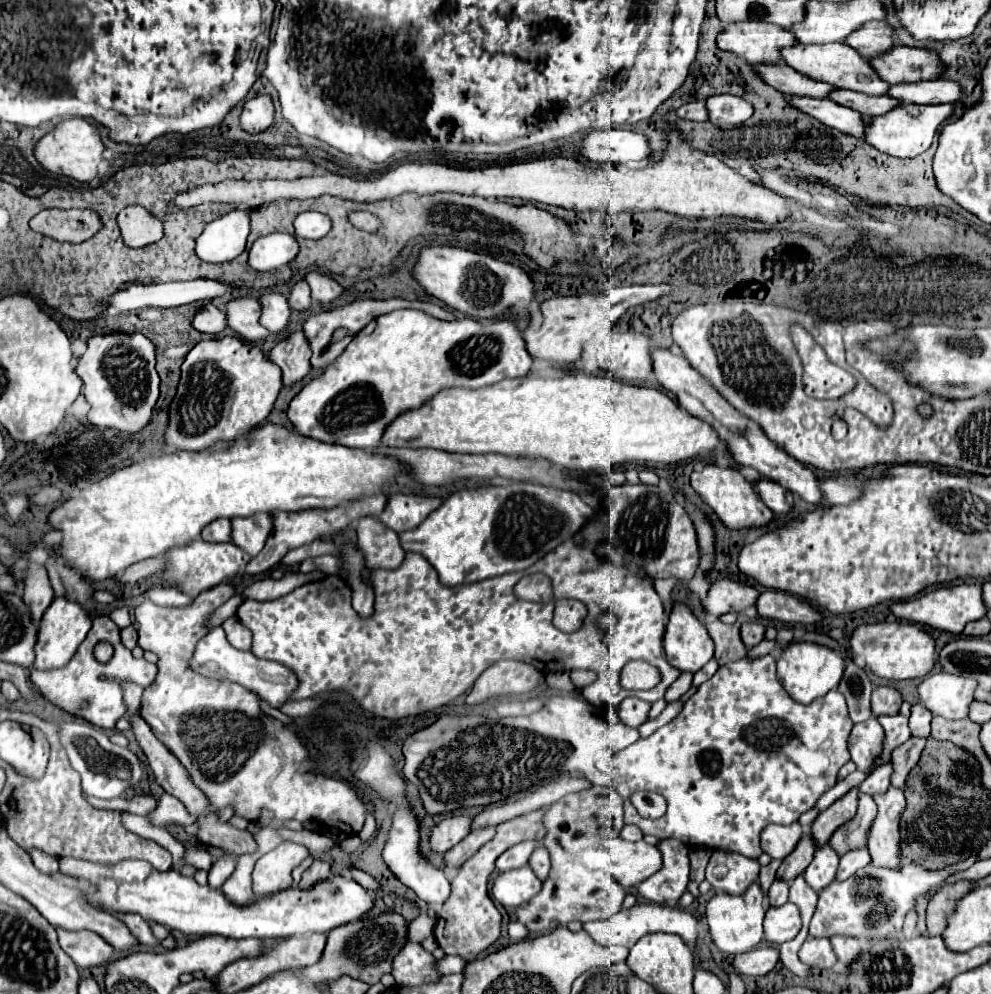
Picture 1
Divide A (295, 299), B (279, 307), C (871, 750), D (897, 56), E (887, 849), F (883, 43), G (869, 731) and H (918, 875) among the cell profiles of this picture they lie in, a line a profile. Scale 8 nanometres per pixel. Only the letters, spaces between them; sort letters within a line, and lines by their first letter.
A
B
C G
D
E
F
H

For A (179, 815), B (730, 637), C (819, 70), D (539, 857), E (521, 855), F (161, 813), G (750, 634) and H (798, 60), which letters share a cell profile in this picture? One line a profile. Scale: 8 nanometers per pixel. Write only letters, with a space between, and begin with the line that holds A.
A F
B
C H
D
E
G

